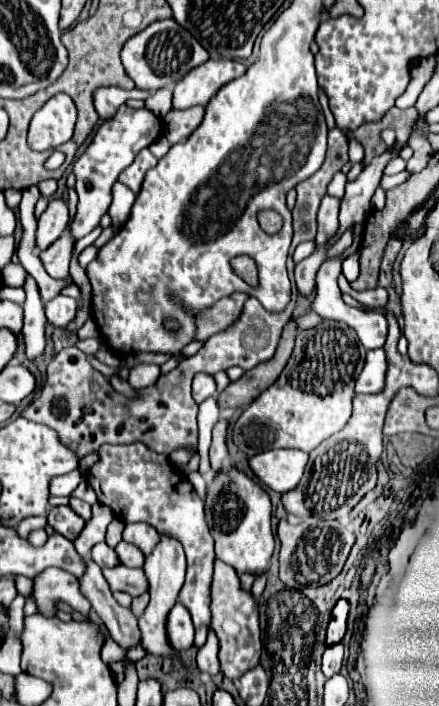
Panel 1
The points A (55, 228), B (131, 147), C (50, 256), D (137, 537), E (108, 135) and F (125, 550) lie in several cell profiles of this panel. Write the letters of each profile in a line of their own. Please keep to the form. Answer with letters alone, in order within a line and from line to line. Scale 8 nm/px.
A
B E
C
D
F

